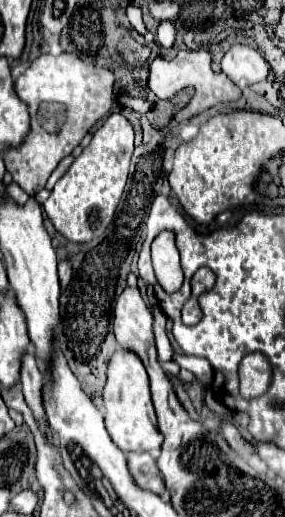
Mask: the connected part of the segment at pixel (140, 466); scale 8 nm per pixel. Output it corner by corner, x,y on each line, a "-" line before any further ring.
128,452
128,470
132,474
132,480
144,488
150,490
158,496
166,492
162,474
156,466
156,460
148,452

